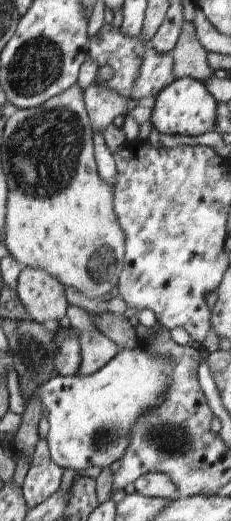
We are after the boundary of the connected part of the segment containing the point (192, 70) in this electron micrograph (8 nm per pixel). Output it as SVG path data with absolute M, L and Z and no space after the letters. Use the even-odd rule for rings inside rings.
M184 22L178 42L169 54L174 58L172 74L176 79L189 77L206 84L215 75L215 71L208 64L208 52L200 44L193 22Z

